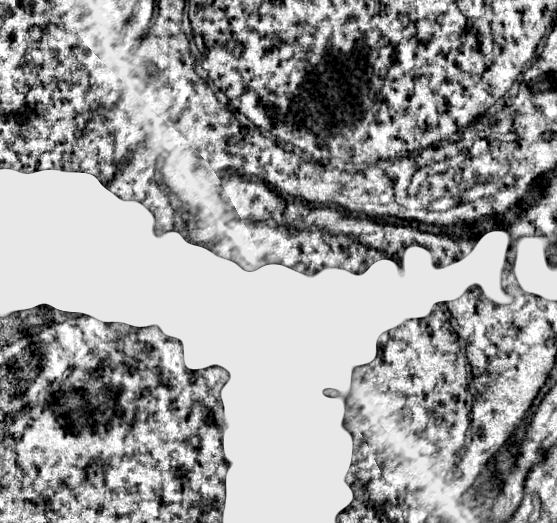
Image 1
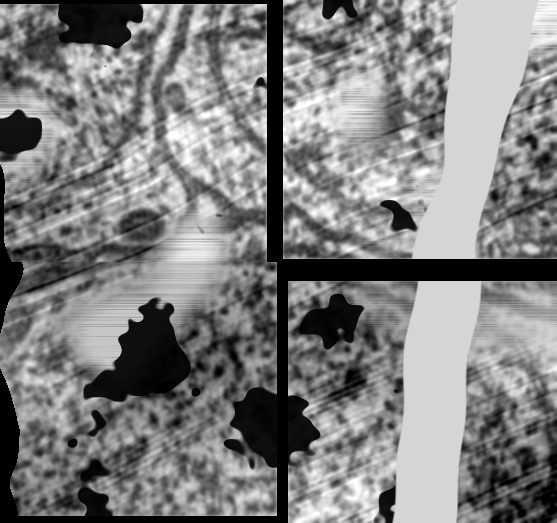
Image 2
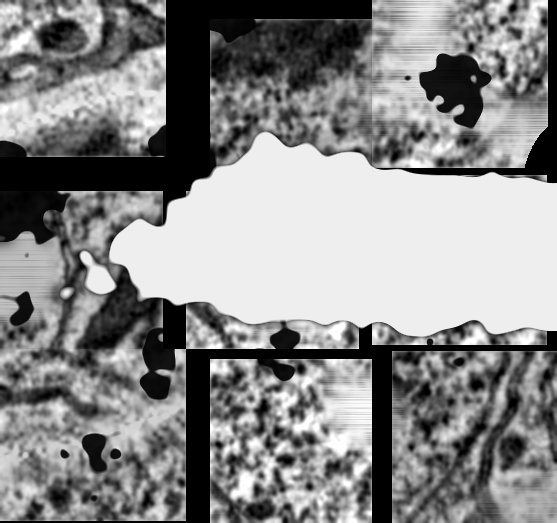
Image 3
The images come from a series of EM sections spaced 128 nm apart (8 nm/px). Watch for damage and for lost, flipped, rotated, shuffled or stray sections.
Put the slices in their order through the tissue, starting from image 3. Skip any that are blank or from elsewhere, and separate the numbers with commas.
3, 2, 1

